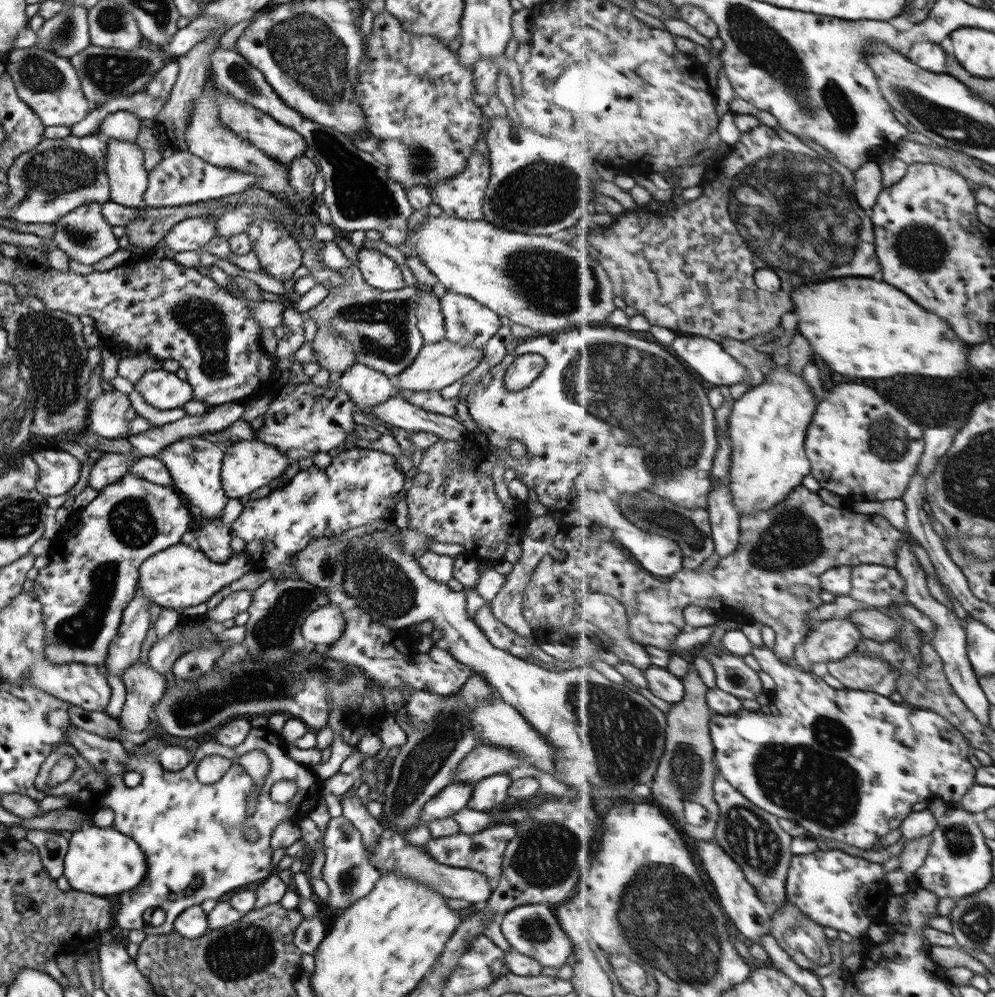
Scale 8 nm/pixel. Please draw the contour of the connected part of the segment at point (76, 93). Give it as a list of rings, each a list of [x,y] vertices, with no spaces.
[[[11,48],[4,61],[4,72],[14,86],[17,98],[39,117],[43,126],[71,127],[89,111],[78,76],[68,59],[33,48]]]

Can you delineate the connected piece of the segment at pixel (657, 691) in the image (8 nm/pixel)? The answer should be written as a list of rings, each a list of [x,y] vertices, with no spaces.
[[[652,665],[644,670],[645,677],[649,681],[648,690],[654,696],[665,700],[665,702],[675,705],[682,702],[686,697],[686,687],[681,677],[671,674],[665,668]]]

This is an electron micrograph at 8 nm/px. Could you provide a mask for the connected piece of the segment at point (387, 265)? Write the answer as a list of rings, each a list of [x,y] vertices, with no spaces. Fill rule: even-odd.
[[[360,247],[357,252],[356,268],[360,271],[365,284],[373,288],[390,291],[403,288],[399,267],[391,256],[380,254],[377,250]]]

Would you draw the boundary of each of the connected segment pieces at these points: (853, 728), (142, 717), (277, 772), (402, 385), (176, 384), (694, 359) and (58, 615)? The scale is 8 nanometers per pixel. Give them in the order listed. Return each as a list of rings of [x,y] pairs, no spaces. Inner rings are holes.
[[[754,646],[751,650],[753,658],[758,661],[762,671],[770,675],[774,680],[777,688],[772,696],[777,704],[778,714],[771,714],[770,710],[764,709],[758,713],[752,713],[751,710],[742,709],[737,714],[725,716],[724,714],[715,714],[711,719],[710,730],[711,738],[716,748],[716,763],[720,768],[723,776],[735,787],[743,793],[743,796],[756,806],[763,808],[766,812],[778,816],[779,818],[788,818],[795,821],[798,825],[804,826],[810,830],[813,836],[825,837],[835,841],[844,842],[851,846],[860,848],[861,850],[879,850],[882,846],[877,845],[883,836],[887,836],[889,832],[897,830],[903,820],[913,813],[913,806],[920,802],[928,803],[935,798],[941,799],[947,805],[959,805],[963,801],[965,794],[970,792],[973,785],[978,784],[978,768],[975,768],[969,760],[969,742],[967,738],[956,728],[955,725],[949,723],[944,716],[939,713],[930,712],[914,708],[905,702],[893,702],[891,698],[876,694],[874,691],[842,689],[835,690],[831,688],[823,678],[815,676],[815,674],[804,671],[797,667],[792,668],[787,663],[781,662],[775,652],[771,651],[767,646]]]
[[[137,660],[123,671],[121,679],[125,693],[118,724],[127,732],[140,733],[153,719],[153,707],[164,692],[165,678],[153,671],[147,662]]]
[[[255,722],[246,738],[233,748],[219,745],[215,740],[206,741],[199,745],[198,751],[195,752],[191,761],[189,761],[181,770],[169,772],[163,770],[158,763],[157,757],[151,751],[145,755],[133,755],[128,749],[125,749],[128,760],[124,764],[124,772],[122,774],[103,774],[97,772],[94,768],[87,764],[76,749],[69,745],[59,745],[51,754],[46,756],[42,762],[39,772],[34,780],[34,787],[38,791],[43,791],[45,795],[66,797],[69,801],[70,808],[75,808],[85,814],[95,814],[101,808],[107,808],[113,812],[113,822],[115,831],[127,835],[134,840],[141,852],[145,854],[147,862],[147,872],[143,878],[143,884],[139,884],[135,890],[127,890],[117,894],[117,912],[114,920],[119,929],[140,930],[146,935],[165,935],[172,931],[172,924],[175,918],[179,916],[186,908],[190,906],[200,905],[204,900],[225,899],[228,895],[236,890],[253,887],[260,881],[274,873],[271,865],[270,836],[273,829],[280,824],[282,820],[290,817],[300,817],[307,814],[317,805],[317,795],[319,782],[315,775],[311,773],[308,766],[297,762],[295,759],[289,758],[285,752],[283,740],[277,735],[262,727],[261,723]],[[250,750],[263,751],[269,759],[269,772],[263,779],[261,784],[261,805],[258,813],[247,816],[245,814],[245,797],[254,789],[254,782],[251,777],[243,770],[242,766],[236,763],[236,758],[249,752]],[[211,755],[219,755],[228,758],[232,763],[227,772],[211,784],[201,784],[194,775],[196,764],[204,757]],[[61,756],[70,756],[75,765],[71,776],[64,782],[56,784],[52,788],[47,788],[47,778],[51,768],[57,764],[57,760]],[[129,771],[138,772],[141,776],[139,783],[132,788],[128,788],[123,784],[122,776]],[[278,780],[295,780],[296,791],[291,800],[287,803],[277,803],[269,799],[269,791],[271,785]],[[243,826],[250,826],[256,829],[258,839],[256,841],[248,841],[243,834]],[[149,908],[160,908],[164,912],[164,921],[161,925],[153,927],[143,923],[141,914]]]
[[[447,339],[439,342],[422,345],[415,355],[413,362],[406,369],[401,370],[392,379],[394,385],[399,390],[410,390],[410,392],[439,391],[455,380],[467,376],[472,368],[475,368],[482,357],[482,349],[471,348],[464,344],[461,346],[456,342],[449,342]]]
[[[163,369],[145,372],[132,384],[149,406],[157,410],[182,408],[192,399],[191,385]]]
[[[678,335],[675,337],[673,350],[695,368],[709,384],[731,386],[747,378],[747,368],[734,356],[731,356],[719,341],[707,337]]]
[[[125,473],[119,481],[111,485],[104,486],[97,491],[95,498],[91,499],[84,507],[74,512],[67,522],[64,523],[57,532],[53,547],[48,551],[47,556],[49,563],[38,570],[33,580],[33,595],[39,601],[42,616],[44,645],[42,646],[42,655],[51,664],[83,663],[98,667],[103,665],[107,658],[108,642],[115,636],[116,628],[120,625],[120,612],[127,606],[127,603],[137,594],[136,586],[138,579],[138,566],[152,554],[159,552],[161,549],[179,543],[181,534],[185,534],[189,526],[188,505],[172,486],[155,485],[135,476],[131,473]]]

